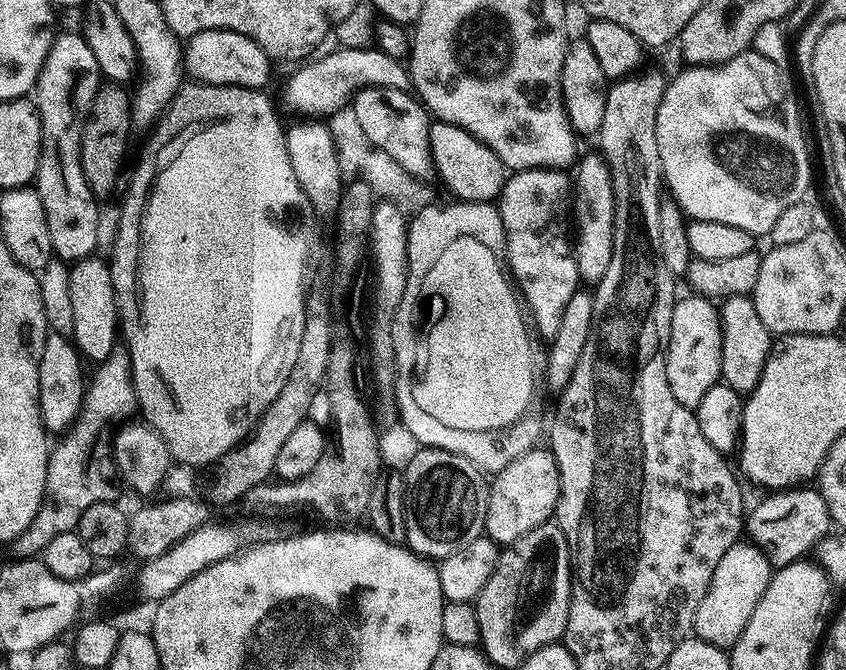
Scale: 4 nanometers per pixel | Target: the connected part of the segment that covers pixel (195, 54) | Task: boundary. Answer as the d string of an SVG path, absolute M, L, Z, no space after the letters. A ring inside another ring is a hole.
M202 30L187 37L182 48L182 68L189 72L193 81L201 84L225 84L243 88L265 87L264 83L272 76L273 61L246 34L234 30Z

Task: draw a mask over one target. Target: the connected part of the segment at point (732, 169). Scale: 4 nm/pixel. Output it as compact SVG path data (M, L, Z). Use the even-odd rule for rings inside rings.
M755 50L738 53L723 64L707 67L688 66L685 72L680 72L676 77L667 81L662 106L658 106L658 154L662 158L663 183L670 191L671 199L680 206L681 212L687 214L692 220L705 220L706 222L725 223L739 230L748 231L755 238L767 237L768 231L778 222L784 210L790 206L801 203L812 184L812 164L808 161L808 144L804 141L804 124L800 121L800 108L796 105L796 92L792 89L792 80L784 73L781 65L762 58Z

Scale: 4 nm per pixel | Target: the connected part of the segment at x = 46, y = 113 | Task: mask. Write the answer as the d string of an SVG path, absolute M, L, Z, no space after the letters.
M76 30L61 31L50 46L50 54L46 54L46 62L36 79L34 103L40 112L40 165L36 171L34 187L42 198L42 206L46 213L46 226L50 226L50 242L55 259L65 262L87 260L97 251L96 239L100 236L100 212L98 201L93 196L90 186L86 186L86 178L82 174L80 161L80 139L86 118L90 114L90 106L98 94L102 83L98 58L94 58L94 50L85 42L83 35Z

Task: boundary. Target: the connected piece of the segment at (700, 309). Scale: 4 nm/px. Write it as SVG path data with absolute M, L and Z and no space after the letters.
M695 294L687 295L677 299L672 311L666 349L666 378L674 398L678 398L682 406L695 410L706 390L713 388L721 379L722 332L717 305L711 299Z

